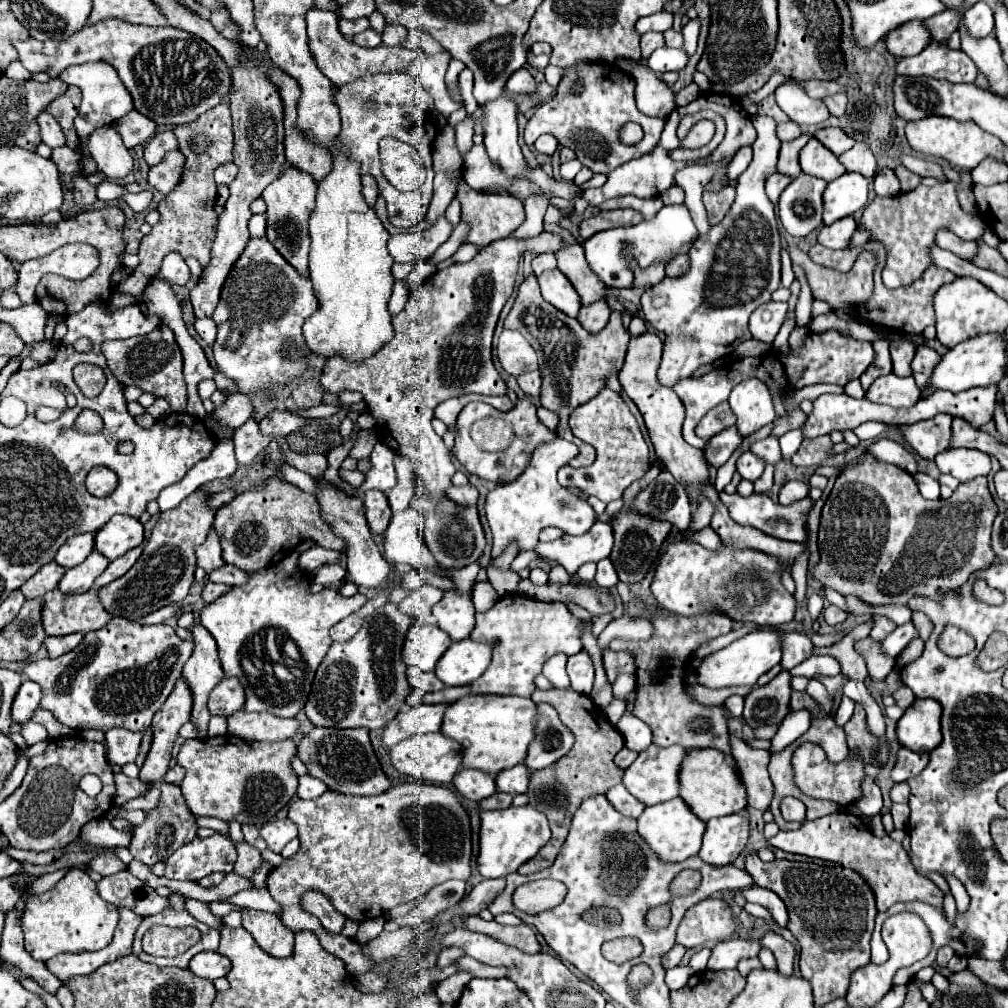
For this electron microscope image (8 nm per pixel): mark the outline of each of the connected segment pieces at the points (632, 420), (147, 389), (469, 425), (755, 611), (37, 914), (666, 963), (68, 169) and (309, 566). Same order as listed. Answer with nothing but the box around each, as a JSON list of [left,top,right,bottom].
[[558,387,650,503],[102,323,186,411],[452,397,556,481],[650,539,796,627],[22,869,118,961],[662,945,686,969],[50,147,80,175],[300,545,340,571]]

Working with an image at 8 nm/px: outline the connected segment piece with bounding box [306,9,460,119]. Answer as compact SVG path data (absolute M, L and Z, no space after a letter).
M312 9L306 15L308 21L308 43L310 43L310 51L312 57L316 61L316 65L320 67L320 71L330 77L330 81L340 87L344 83L354 81L356 77L364 77L366 73L386 73L386 71L406 71L412 77L416 77L416 81L426 87L430 91L430 95L434 97L434 105L436 111L442 113L446 119L460 107L458 103L454 103L446 91L444 85L444 75L448 69L448 63L452 59L452 55L448 51L438 53L436 57L428 57L428 53L420 51L410 51L410 49L402 49L402 47L386 47L386 45L378 45L374 49L366 49L366 47L358 47L356 43L348 41L344 35L340 35L338 31L338 19L334 19L336 13L332 11L320 11L320 9Z

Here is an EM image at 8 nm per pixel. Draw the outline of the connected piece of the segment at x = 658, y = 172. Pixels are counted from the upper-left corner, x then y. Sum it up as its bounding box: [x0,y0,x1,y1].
[582,145,690,207]

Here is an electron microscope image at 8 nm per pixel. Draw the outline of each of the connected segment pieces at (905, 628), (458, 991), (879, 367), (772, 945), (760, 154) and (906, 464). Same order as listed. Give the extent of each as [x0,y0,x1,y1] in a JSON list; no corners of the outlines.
[[882,621,918,657],[436,973,472,1003],[860,339,892,389],[760,933,796,975],[642,115,780,387],[866,439,918,473]]

